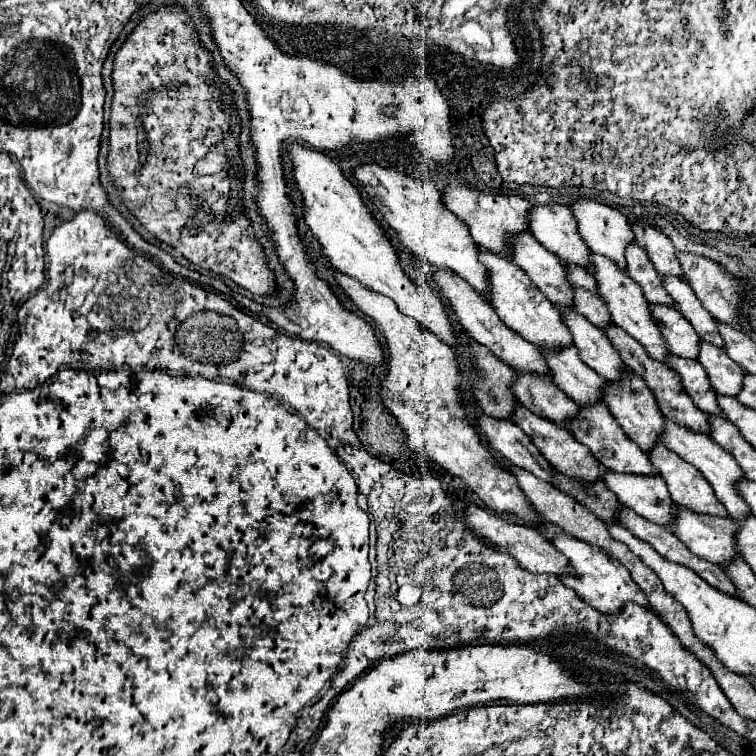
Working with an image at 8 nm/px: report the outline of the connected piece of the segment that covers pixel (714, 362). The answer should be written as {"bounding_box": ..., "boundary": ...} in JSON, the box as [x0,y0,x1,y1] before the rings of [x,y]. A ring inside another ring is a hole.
{"bounding_box":[698,341,744,395],"boundary":[[[700,341],[700,353],[698,353],[698,363],[706,369],[710,385],[720,393],[720,395],[738,395],[742,387],[742,375],[744,369],[734,363],[724,349],[714,347],[710,343]]]}

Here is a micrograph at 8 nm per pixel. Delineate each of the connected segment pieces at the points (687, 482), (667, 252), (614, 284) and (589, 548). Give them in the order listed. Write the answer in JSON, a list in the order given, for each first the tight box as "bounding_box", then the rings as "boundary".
[{"bounding_box":[648,443,728,517],"boundary":[[[658,443],[658,447],[650,451],[648,459],[660,473],[660,477],[666,481],[668,491],[670,495],[674,495],[674,501],[678,505],[686,505],[696,513],[718,517],[728,515],[726,507],[716,499],[710,483],[706,483],[706,479],[702,479],[702,473],[690,463],[686,463],[682,457]]]},{"bounding_box":[630,221,682,277],"boundary":[[[630,221],[630,227],[634,231],[634,241],[648,253],[650,261],[654,263],[654,269],[660,275],[682,277],[682,269],[676,259],[676,249],[664,233],[644,221]]]},{"bounding_box":[590,251,668,363],"boundary":[[[590,251],[590,263],[594,267],[594,279],[598,285],[598,293],[602,297],[602,301],[606,301],[606,307],[612,315],[612,321],[622,327],[624,331],[628,331],[646,351],[652,359],[666,363],[666,355],[668,355],[668,347],[662,339],[662,333],[658,331],[658,325],[652,321],[650,317],[650,309],[648,309],[648,301],[644,299],[642,289],[628,277],[626,271],[622,271],[614,261],[606,259],[604,255],[598,255],[594,251]]]},{"bounding_box":[550,533,650,615],"boundary":[[[560,533],[560,535],[554,535],[550,539],[550,543],[562,553],[566,555],[570,567],[574,567],[574,573],[570,575],[560,575],[560,581],[574,589],[586,603],[590,603],[594,609],[610,615],[610,613],[618,613],[620,607],[626,603],[626,601],[632,601],[632,603],[638,603],[642,607],[650,607],[644,593],[638,589],[638,585],[632,581],[628,569],[618,563],[614,557],[606,555],[600,547],[596,545],[590,545],[590,543],[584,543],[580,539],[574,539],[566,533]]]}]

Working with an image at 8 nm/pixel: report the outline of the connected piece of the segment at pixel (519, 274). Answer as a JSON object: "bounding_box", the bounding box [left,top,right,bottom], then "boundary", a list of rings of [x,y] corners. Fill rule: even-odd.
{"bounding_box":[478,247,572,347],"boundary":[[[478,247],[478,261],[486,267],[490,279],[490,289],[486,299],[510,329],[514,329],[534,345],[548,345],[548,347],[572,345],[572,335],[564,327],[562,315],[558,315],[558,309],[546,299],[546,295],[542,295],[542,291],[526,277],[522,269],[510,263],[510,259],[482,247]]]}

